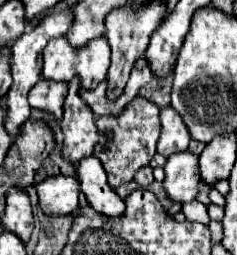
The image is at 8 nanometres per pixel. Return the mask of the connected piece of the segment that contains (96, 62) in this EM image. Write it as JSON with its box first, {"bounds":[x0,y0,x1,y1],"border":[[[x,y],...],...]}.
{"bounds":[43,36,109,88],"border":[[[65,36],[51,38],[43,50],[43,76],[49,80],[69,82],[71,74],[77,74],[83,88],[95,88],[107,74],[109,54],[107,38],[95,38],[95,42],[83,46],[83,50],[75,50]]]}

